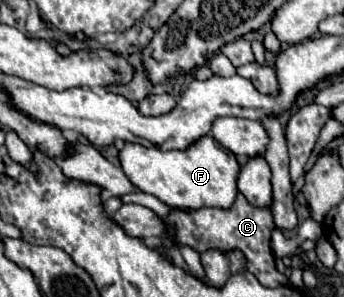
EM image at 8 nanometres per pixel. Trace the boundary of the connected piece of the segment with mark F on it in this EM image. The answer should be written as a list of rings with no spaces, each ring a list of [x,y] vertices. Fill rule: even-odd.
[[[203,135],[185,151],[161,151],[125,141],[119,149],[119,161],[129,181],[143,193],[151,193],[173,209],[231,207],[237,195],[237,171],[241,169],[235,155],[229,155],[213,135]]]

